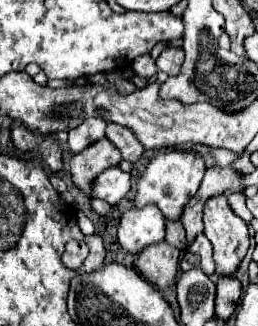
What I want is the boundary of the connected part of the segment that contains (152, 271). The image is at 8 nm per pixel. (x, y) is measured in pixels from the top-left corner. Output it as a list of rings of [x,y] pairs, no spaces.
[[[162,242],[152,244],[146,252],[138,254],[136,268],[142,272],[146,280],[150,280],[158,288],[170,288],[176,282],[180,264],[180,250]]]

